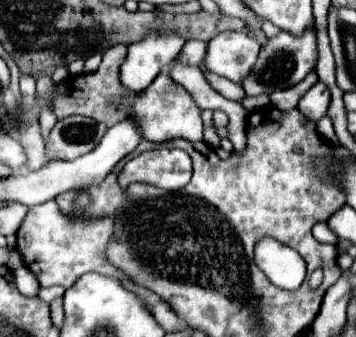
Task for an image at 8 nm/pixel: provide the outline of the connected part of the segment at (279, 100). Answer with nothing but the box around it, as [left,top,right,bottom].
[271,71,317,111]

